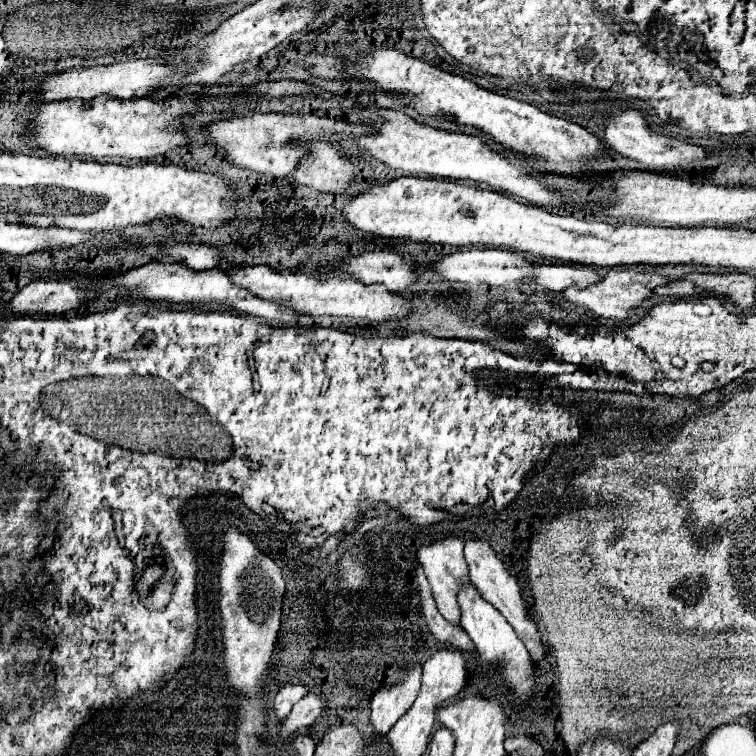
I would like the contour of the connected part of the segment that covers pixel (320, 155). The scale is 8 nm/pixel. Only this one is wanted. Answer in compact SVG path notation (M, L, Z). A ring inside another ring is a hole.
M309 144L307 156L303 156L291 174L297 184L311 186L321 192L345 192L349 180L355 176L347 158L337 154L331 144Z

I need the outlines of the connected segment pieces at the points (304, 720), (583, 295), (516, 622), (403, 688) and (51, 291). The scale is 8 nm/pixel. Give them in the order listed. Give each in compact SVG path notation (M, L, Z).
M309 692L307 696L303 696L291 710L291 714L285 718L283 722L283 730L279 732L281 738L289 738L289 734L295 734L299 728L311 726L317 716L323 712L323 702L317 694Z
M609 270L609 274L603 276L603 280L599 284L593 284L591 288L567 288L567 292L561 292L565 300L585 306L593 312L597 312L599 316L609 316L613 320L623 320L627 318L629 310L637 304L641 304L645 298L651 296L655 286L667 284L669 278L661 276L661 274L653 274L653 272L635 272L635 270Z
M473 538L465 542L465 560L469 566L469 578L471 578L473 586L479 590L479 594L489 604L493 604L505 616L505 620L515 628L515 632L519 634L519 638L527 646L531 658L535 662L539 662L543 658L543 646L541 646L539 630L537 630L535 622L527 618L527 608L525 608L525 602L521 600L521 588L519 588L517 580L505 568L503 560L497 556L497 552L491 548L491 544L487 540L473 540Z
M415 664L413 668L405 670L401 680L389 686L383 686L373 694L371 724L375 726L375 734L387 734L387 730L413 704L421 688L421 672L423 672L423 666Z
M35 280L29 282L17 296L13 296L5 308L19 314L63 314L77 308L87 298L93 298L93 292L75 288L71 282Z

